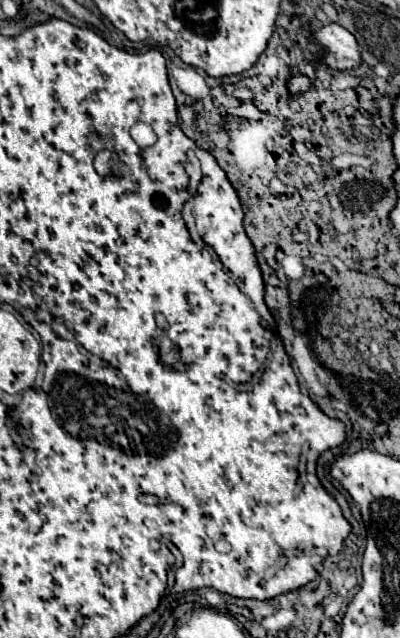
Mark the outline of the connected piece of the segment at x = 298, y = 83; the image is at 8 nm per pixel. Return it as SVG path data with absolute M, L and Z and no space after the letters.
M292 77L288 89L290 89L290 93L292 93L294 97L298 97L300 93L304 93L304 91L310 89L310 81L308 81L306 77Z

